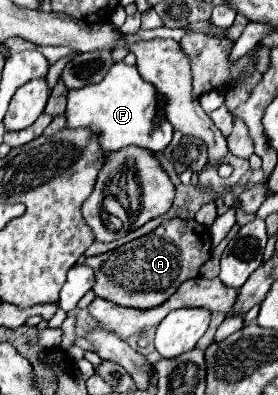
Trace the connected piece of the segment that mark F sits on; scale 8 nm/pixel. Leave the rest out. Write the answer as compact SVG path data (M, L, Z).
M124 61L114 63L108 75L94 85L68 91L66 127L68 129L90 129L104 151L118 151L126 145L138 145L148 151L164 151L172 141L172 125L164 121L158 129L152 127L156 113L156 87L144 81L136 67L128 67Z

